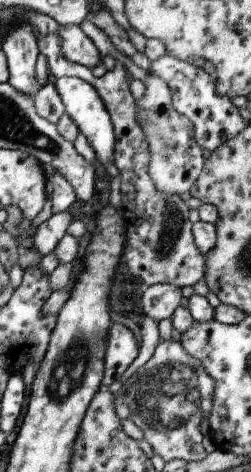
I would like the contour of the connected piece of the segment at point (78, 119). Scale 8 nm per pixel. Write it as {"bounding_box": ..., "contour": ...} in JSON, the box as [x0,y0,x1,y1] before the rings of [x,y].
{"bounding_box":[53,77,114,168],"contour":[[[63,77],[56,79],[53,86],[62,102],[65,114],[76,124],[78,132],[86,138],[94,151],[95,158],[106,168],[114,156],[114,132],[102,98],[96,94],[88,82],[80,80],[80,78]]]}

